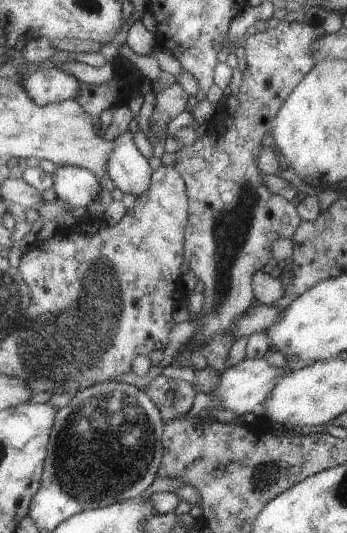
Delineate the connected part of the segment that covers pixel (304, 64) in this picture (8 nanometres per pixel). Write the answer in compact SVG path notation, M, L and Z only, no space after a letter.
M269 17L265 24L265 31L256 31L252 35L243 37L239 46L231 52L238 61L235 69L241 73L238 94L247 93L247 99L245 101L239 99L235 111L228 113L233 117L225 121L223 133L217 136L205 133L197 137L191 145L181 146L175 151L173 167L184 176L188 194L188 222L184 229L185 261L190 263L189 268L195 277L203 282L204 287L203 303L197 317L199 325L195 333L180 346L179 353L173 355L172 364L190 367L194 371L201 367L211 367L220 373L224 369L229 347L234 342L231 327L248 309L254 297L252 293L254 274L261 271L272 257L272 247L277 239L292 236L297 230L297 225L300 225L297 211L291 202L287 203L283 197L273 195L263 185L261 171L257 169L255 160L262 147L261 138L275 125L280 107L315 65L316 57L312 47L317 43L317 39L324 37L325 31L316 20L287 22L284 19Z

